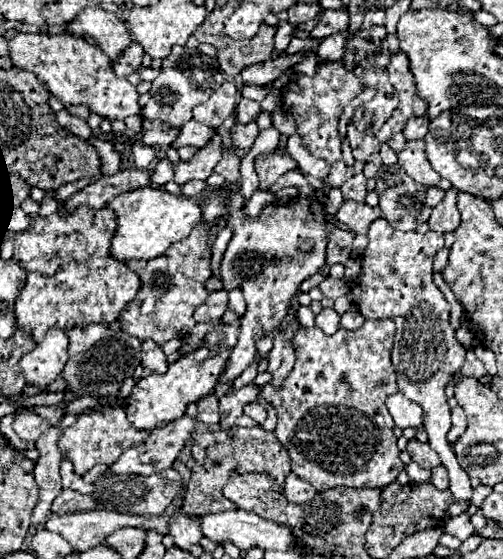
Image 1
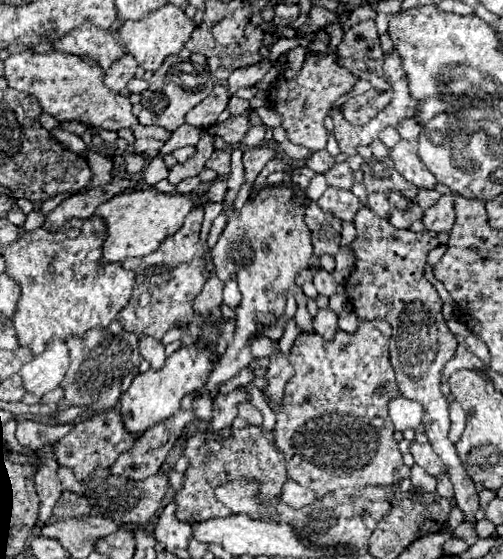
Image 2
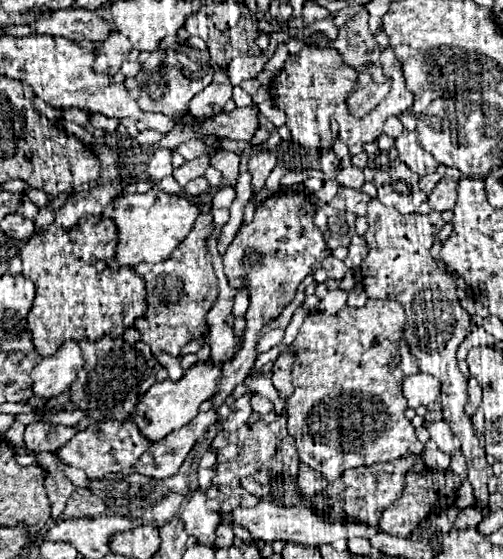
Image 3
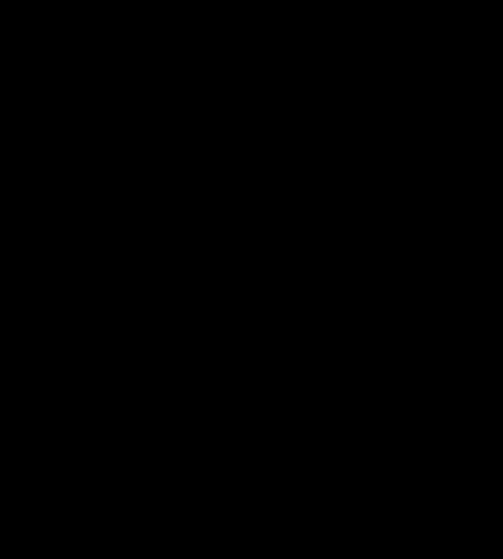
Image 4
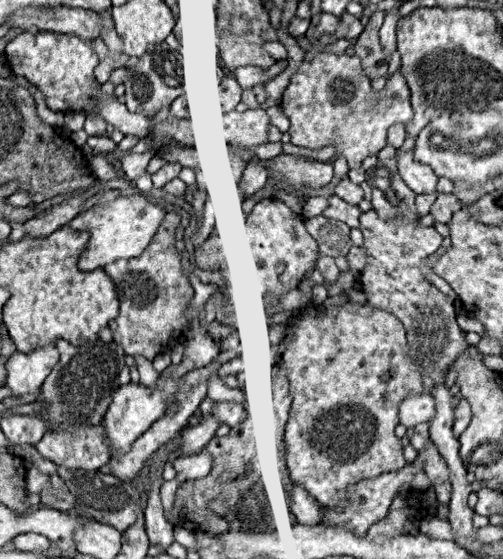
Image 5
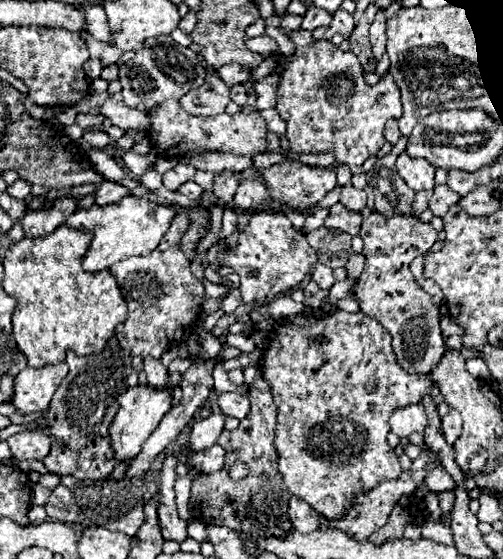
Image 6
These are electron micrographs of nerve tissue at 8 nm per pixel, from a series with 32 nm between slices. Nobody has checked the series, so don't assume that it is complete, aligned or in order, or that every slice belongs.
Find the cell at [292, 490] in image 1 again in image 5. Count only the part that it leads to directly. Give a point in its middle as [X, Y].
[307, 510]

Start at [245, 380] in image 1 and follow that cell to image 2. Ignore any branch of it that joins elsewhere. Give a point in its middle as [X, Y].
[245, 377]

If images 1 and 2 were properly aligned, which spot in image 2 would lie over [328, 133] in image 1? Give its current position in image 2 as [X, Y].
[314, 124]

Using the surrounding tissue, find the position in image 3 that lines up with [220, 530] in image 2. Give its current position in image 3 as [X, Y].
[245, 517]

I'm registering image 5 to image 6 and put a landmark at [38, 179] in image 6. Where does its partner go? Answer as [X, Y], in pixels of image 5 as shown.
[42, 188]

